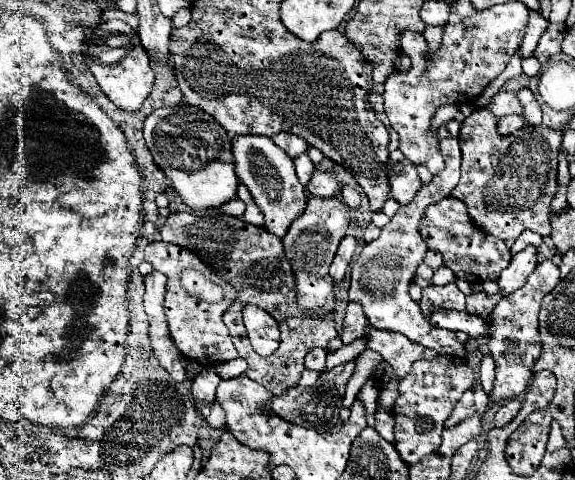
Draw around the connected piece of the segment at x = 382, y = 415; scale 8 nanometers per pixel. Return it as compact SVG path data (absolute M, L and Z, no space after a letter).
M378 410L376 414L376 432L388 440L388 442L394 442L394 418L390 412L386 410Z

